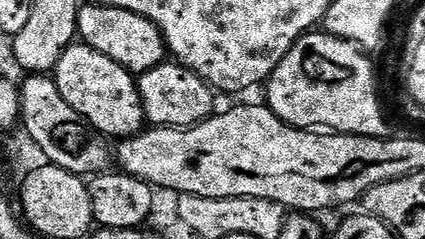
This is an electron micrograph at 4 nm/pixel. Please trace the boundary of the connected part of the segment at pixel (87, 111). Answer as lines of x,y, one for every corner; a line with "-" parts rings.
76,42
61,54
53,79
57,90
61,90
61,98
104,136
126,138
144,131
143,103
136,77
113,62
113,58
105,58
105,54
97,54
88,44

